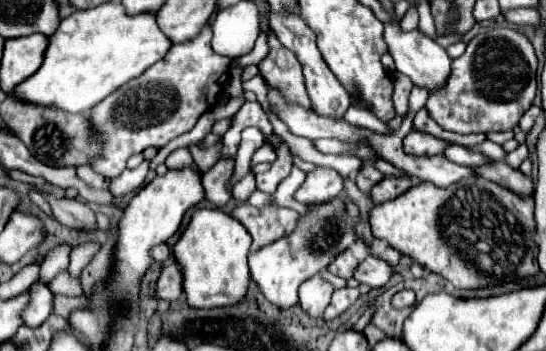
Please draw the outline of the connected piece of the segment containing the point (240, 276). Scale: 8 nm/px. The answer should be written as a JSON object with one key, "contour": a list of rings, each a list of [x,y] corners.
{"contour":[[[196,209],[186,231],[172,247],[174,259],[180,265],[182,273],[182,291],[186,303],[192,309],[216,309],[242,303],[248,295],[248,285],[252,281],[248,271],[248,251],[250,235],[232,219],[228,213],[218,209]]]}

